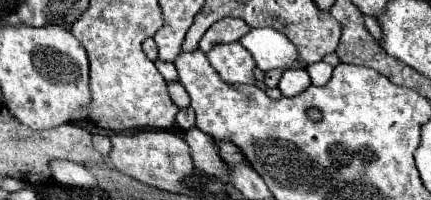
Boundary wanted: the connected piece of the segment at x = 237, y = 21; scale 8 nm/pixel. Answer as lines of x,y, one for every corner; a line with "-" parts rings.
221,18
205,32
205,36
199,42
199,48
203,52
209,52
211,46
221,44
221,42
235,42
243,38
249,30
251,26
247,26
247,22
241,18

